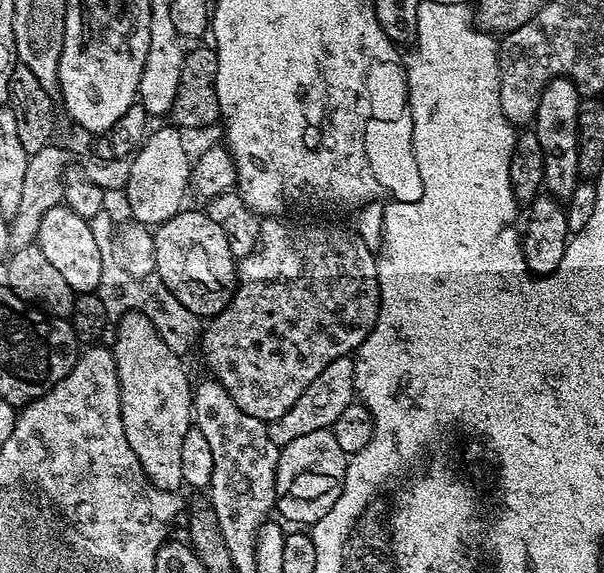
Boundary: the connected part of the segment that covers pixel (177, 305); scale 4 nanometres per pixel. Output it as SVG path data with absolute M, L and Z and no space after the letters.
M102 209L96 216L89 220L93 239L97 243L98 252L102 255L102 277L99 280L99 288L96 293L102 304L105 305L109 321L116 322L126 313L140 313L146 316L153 324L156 331L165 344L175 354L185 355L192 340L199 335L202 328L201 319L190 312L188 308L162 283L160 277L152 273L146 277L136 278L120 270L112 260L112 236L116 225L109 213L109 209Z

